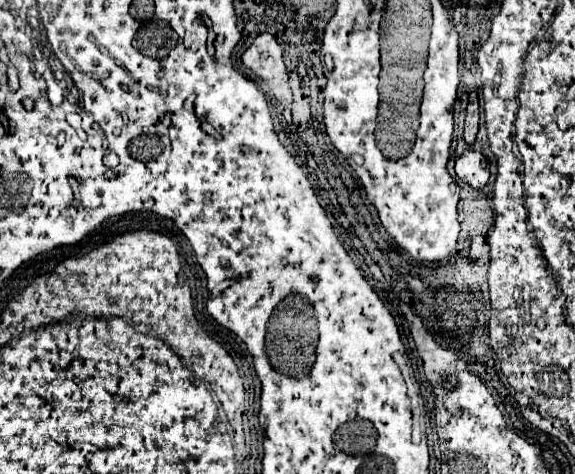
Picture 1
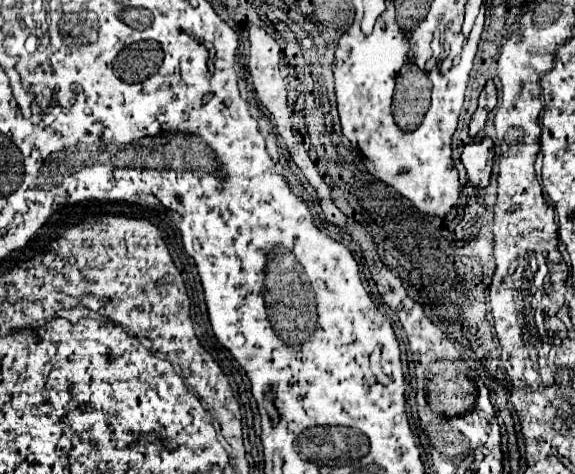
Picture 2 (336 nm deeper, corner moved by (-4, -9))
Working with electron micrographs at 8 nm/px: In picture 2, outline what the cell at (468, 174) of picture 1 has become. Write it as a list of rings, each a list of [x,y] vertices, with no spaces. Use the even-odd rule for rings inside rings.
[[[490,139],[472,141],[462,151],[462,165],[468,171],[468,181],[476,189],[488,187],[490,173],[492,173],[492,157],[494,157],[494,143]]]

